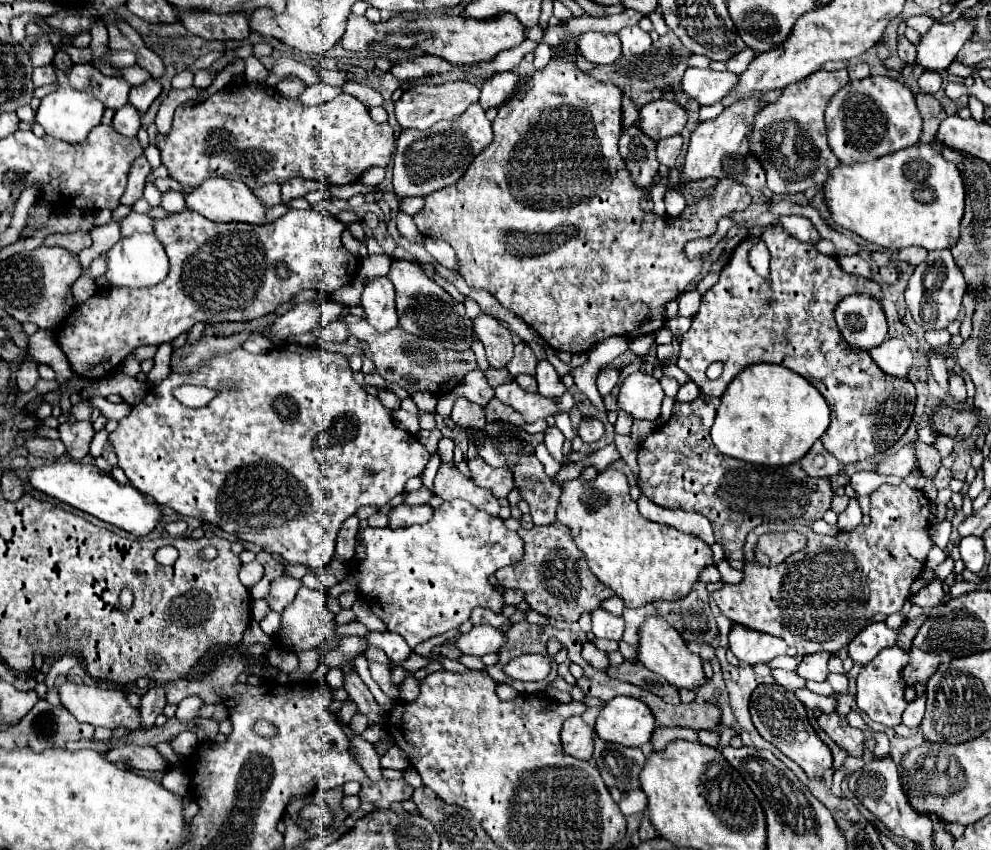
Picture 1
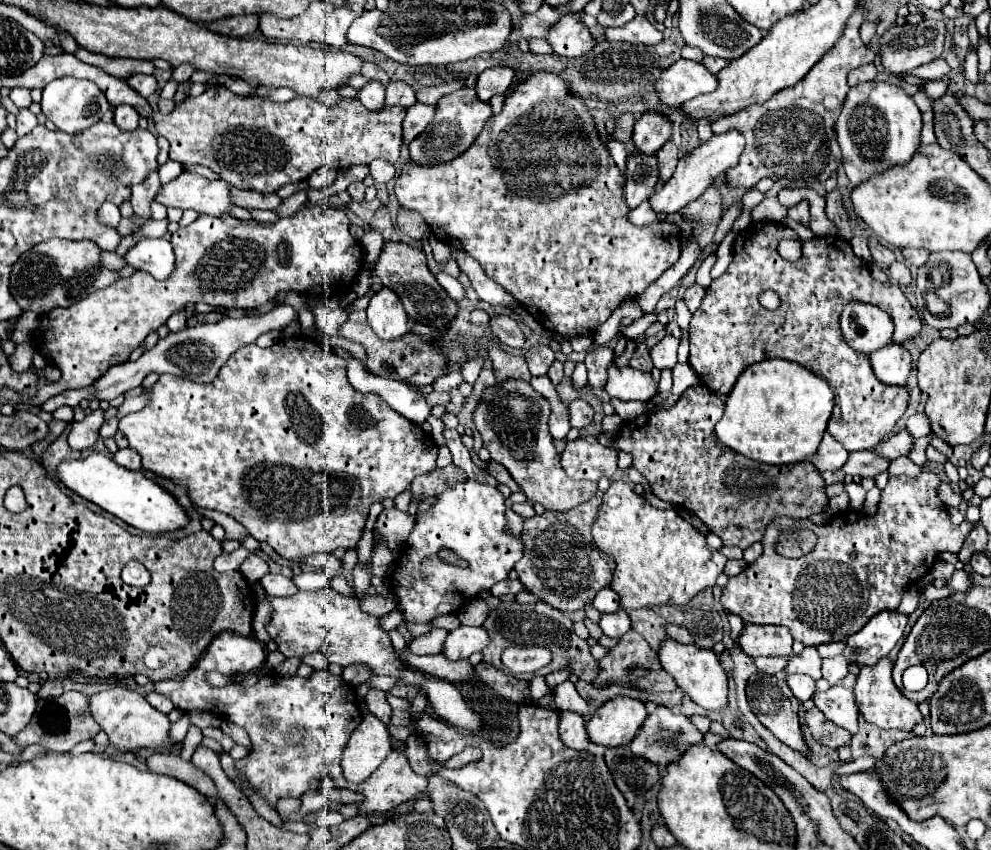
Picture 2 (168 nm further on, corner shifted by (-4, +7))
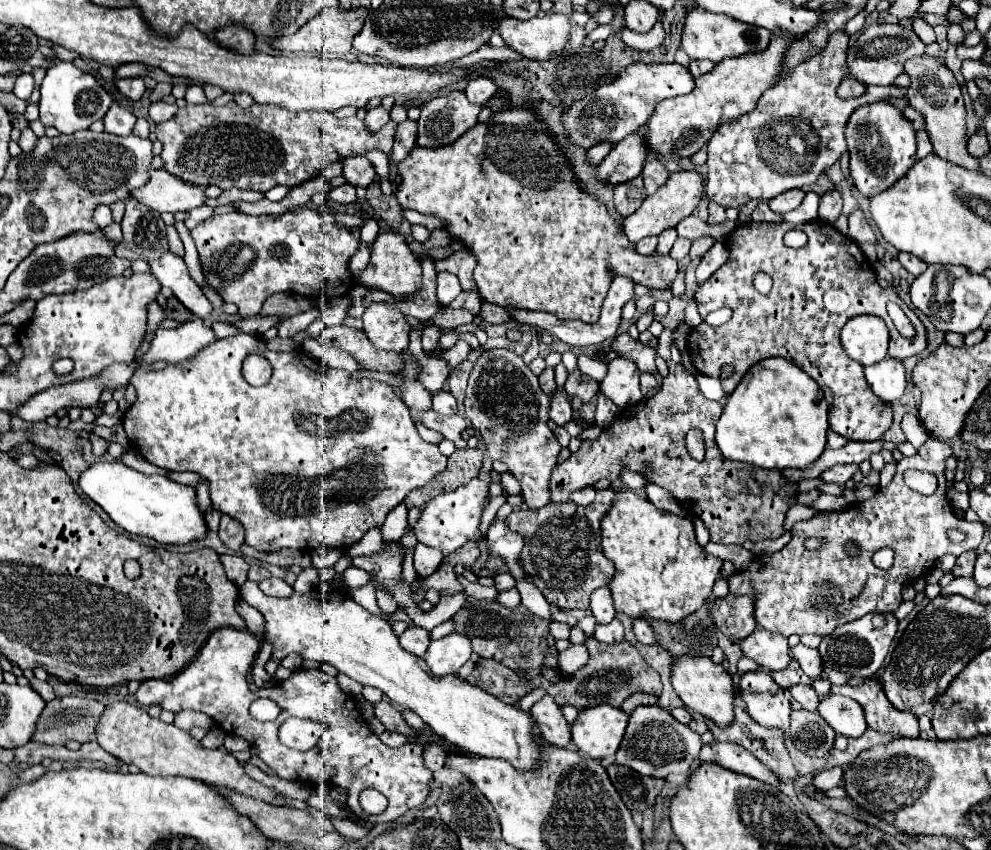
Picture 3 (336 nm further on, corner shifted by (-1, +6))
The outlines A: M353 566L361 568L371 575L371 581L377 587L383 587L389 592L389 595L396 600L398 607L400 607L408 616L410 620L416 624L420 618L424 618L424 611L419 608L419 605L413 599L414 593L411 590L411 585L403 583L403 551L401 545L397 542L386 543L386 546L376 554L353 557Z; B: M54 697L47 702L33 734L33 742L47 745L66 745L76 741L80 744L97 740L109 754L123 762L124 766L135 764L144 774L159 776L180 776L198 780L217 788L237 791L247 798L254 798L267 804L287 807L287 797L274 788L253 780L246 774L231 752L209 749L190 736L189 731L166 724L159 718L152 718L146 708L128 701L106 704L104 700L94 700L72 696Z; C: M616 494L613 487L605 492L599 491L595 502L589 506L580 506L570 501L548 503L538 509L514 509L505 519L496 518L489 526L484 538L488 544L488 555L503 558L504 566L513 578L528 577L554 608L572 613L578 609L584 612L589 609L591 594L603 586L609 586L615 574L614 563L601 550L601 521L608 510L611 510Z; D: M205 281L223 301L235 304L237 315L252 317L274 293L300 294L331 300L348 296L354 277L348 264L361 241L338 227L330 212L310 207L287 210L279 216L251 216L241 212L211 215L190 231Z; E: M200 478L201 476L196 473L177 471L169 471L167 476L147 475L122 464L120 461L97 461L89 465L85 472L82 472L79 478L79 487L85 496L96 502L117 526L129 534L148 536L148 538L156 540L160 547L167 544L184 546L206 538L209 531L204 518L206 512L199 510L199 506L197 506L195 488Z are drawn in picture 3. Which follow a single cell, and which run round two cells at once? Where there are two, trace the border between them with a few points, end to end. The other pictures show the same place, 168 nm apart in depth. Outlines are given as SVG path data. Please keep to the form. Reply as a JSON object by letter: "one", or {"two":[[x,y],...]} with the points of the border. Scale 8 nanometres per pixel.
{"A":"one","B":{"two":[[106,704],[96,723],[96,739]]},"C":{"two":[[505,519],[505,525],[510,530],[518,533],[523,539],[520,563],[526,575]]},"D":"one","E":{"two":[[166,477],[182,484],[188,484],[194,489]]}}

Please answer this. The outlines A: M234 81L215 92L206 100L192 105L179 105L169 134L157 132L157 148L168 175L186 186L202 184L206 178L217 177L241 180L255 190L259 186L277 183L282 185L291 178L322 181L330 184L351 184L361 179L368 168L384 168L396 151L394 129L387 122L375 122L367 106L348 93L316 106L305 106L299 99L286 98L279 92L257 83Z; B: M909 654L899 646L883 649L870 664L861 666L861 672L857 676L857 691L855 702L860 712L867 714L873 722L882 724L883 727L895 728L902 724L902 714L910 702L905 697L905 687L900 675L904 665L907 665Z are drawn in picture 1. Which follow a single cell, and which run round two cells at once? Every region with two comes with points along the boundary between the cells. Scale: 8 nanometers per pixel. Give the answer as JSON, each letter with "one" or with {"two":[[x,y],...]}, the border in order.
{"A":"one","B":"one"}

